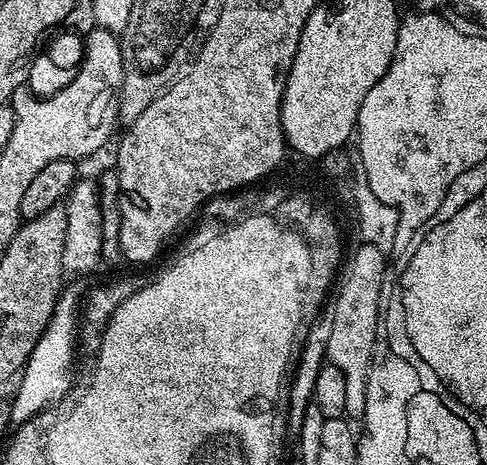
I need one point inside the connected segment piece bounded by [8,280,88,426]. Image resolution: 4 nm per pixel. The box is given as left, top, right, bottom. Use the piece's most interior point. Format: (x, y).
(48, 375)

